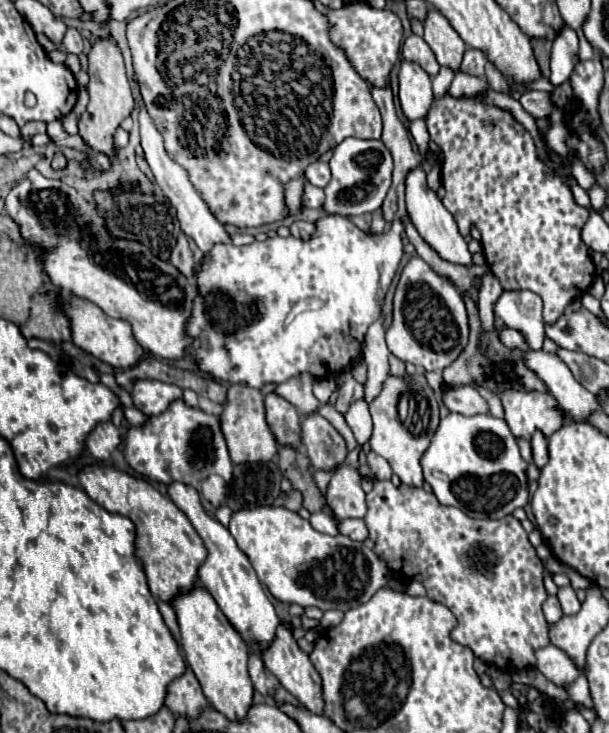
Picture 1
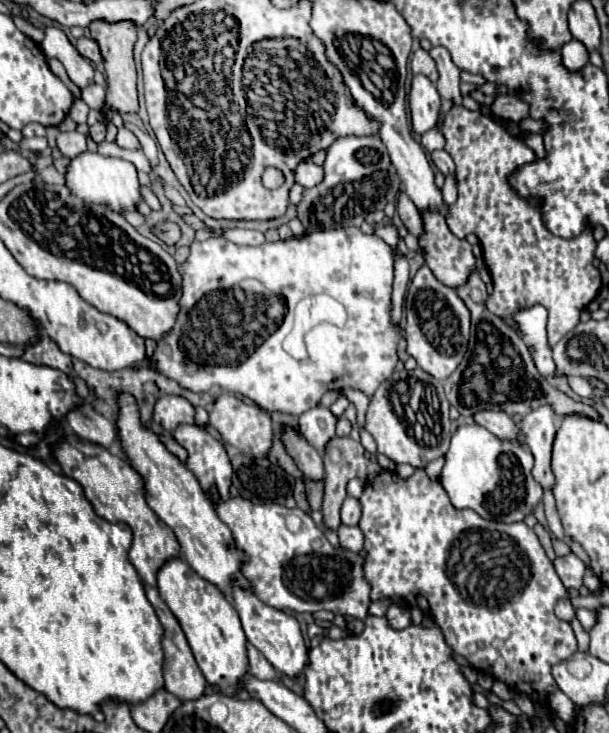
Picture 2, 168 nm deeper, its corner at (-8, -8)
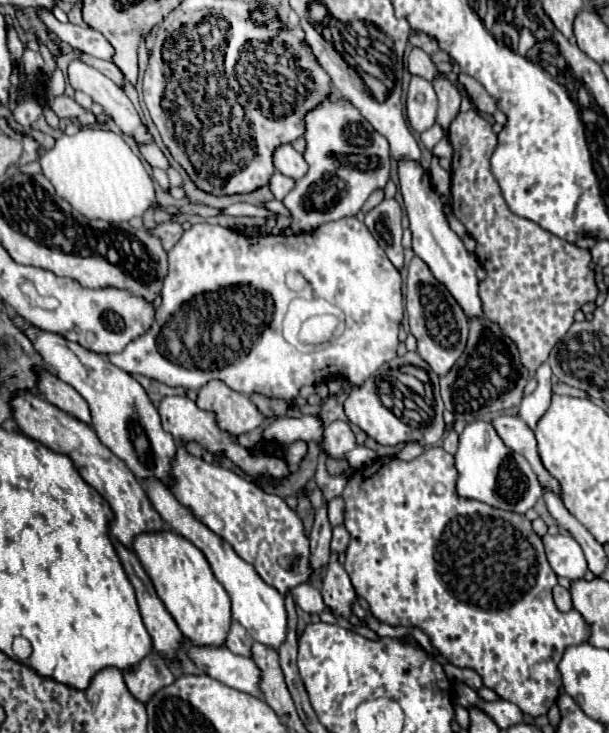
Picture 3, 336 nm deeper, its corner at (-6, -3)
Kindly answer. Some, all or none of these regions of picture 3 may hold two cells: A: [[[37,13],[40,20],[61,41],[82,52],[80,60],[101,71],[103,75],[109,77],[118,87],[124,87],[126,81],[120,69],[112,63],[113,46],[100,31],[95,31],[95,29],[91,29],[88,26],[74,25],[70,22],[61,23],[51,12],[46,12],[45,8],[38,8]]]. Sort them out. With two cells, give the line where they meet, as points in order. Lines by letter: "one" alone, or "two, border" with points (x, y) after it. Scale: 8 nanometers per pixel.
A: two, border (82, 54), (86, 53), (100, 59), (111, 60)

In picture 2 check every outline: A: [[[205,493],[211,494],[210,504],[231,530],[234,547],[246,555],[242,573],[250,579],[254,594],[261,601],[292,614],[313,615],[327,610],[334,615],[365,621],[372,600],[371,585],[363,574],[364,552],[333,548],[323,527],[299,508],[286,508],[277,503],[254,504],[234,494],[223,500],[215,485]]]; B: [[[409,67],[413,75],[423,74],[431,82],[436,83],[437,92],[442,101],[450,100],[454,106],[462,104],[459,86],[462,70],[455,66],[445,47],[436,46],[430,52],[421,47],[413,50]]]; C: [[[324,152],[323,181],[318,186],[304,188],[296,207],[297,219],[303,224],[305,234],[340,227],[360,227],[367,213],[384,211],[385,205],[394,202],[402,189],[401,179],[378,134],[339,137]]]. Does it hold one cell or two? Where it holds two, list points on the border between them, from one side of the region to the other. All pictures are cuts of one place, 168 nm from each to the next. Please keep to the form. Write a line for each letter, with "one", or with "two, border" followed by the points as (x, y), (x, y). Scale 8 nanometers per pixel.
A: one
B: two, border (429, 52), (428, 54), (434, 62), (438, 74), (436, 82)
C: one

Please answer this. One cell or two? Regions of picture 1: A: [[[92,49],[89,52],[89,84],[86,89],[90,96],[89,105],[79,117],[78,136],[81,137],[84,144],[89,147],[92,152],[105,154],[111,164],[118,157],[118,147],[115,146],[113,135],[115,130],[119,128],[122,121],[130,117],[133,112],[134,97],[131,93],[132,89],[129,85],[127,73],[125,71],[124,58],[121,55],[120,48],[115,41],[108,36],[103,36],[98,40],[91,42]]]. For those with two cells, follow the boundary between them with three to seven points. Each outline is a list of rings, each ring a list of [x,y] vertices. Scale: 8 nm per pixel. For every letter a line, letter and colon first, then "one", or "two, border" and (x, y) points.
A: one

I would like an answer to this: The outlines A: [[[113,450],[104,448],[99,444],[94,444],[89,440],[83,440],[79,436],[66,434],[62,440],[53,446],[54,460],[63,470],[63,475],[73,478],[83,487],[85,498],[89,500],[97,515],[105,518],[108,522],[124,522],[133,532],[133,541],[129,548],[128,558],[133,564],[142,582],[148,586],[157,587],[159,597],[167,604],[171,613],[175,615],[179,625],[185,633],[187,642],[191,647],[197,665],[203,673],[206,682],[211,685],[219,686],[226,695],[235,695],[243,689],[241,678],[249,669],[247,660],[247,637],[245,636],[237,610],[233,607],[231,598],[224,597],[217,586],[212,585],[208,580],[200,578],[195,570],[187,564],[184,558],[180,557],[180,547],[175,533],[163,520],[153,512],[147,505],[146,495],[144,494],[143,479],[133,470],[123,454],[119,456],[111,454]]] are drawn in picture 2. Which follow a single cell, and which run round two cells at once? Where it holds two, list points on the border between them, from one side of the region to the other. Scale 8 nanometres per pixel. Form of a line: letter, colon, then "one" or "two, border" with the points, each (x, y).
A: two, border (179, 557), (172, 557), (157, 572), (156, 586)

